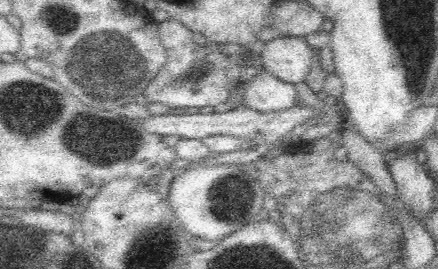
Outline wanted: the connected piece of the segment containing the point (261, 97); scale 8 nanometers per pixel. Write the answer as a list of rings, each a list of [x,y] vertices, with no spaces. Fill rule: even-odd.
[[[257,67],[251,80],[243,79],[243,85],[244,106],[260,112],[290,108],[301,101],[294,83],[280,80],[261,67]]]

